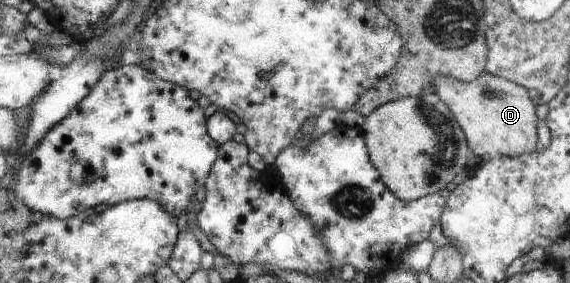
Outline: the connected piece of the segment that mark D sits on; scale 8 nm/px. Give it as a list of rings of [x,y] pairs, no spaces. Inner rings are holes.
[[[487,72],[481,73],[479,78],[468,83],[445,75],[437,75],[432,83],[434,92],[460,123],[469,148],[476,155],[516,157],[535,151],[537,114],[534,100],[529,98],[530,94],[527,94],[524,86]]]

